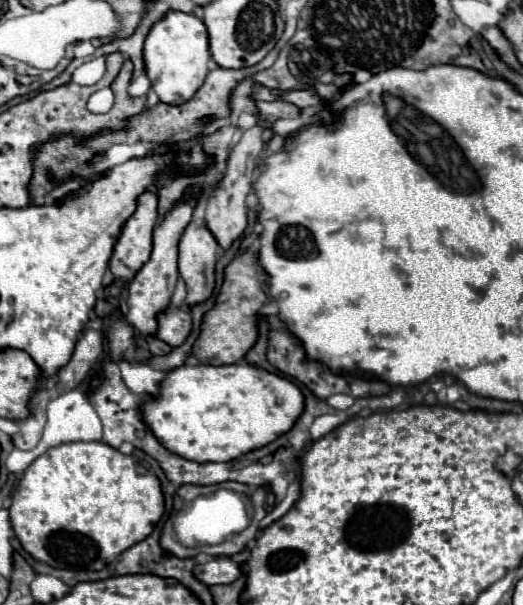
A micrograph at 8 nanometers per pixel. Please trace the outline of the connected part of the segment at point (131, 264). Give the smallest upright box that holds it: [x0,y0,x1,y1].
[110,190,158,280]

